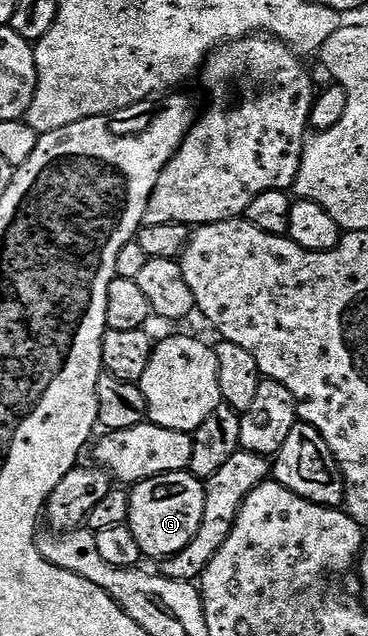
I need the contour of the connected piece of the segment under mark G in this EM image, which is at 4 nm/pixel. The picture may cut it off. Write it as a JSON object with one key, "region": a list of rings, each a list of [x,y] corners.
{"region":[[[190,471],[161,474],[134,485],[129,492],[129,518],[125,527],[137,538],[144,557],[166,558],[185,550],[201,526],[207,489]]]}

